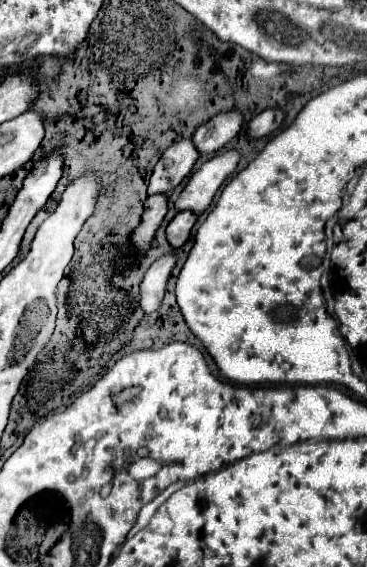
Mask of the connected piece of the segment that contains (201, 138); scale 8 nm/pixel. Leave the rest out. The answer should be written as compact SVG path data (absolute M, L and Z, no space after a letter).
M232 110L214 116L210 122L202 124L192 136L192 144L198 154L214 154L224 148L242 128L242 114Z

